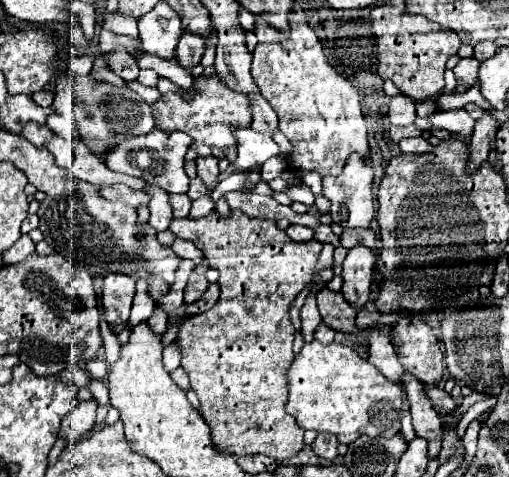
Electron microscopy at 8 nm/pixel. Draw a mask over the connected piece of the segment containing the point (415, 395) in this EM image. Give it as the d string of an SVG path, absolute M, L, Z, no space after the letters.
M404 372L402 384L406 386L406 394L408 394L406 398L410 404L416 436L428 442L428 458L436 458L440 452L440 440L442 440L442 418L438 416L438 412L434 412L432 402L424 392L424 384L414 374Z

